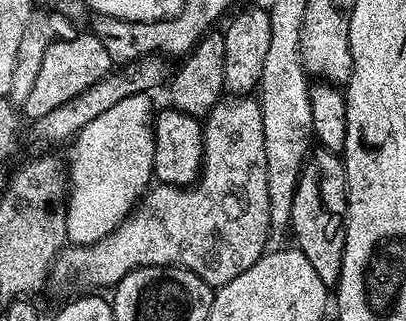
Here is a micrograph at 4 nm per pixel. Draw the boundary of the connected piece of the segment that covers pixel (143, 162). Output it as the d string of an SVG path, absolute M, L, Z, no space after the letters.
M146 95L120 99L116 107L108 107L104 115L96 115L73 138L69 146L66 236L75 246L91 245L108 236L130 216L139 204L140 194L151 184L154 126L150 99Z

